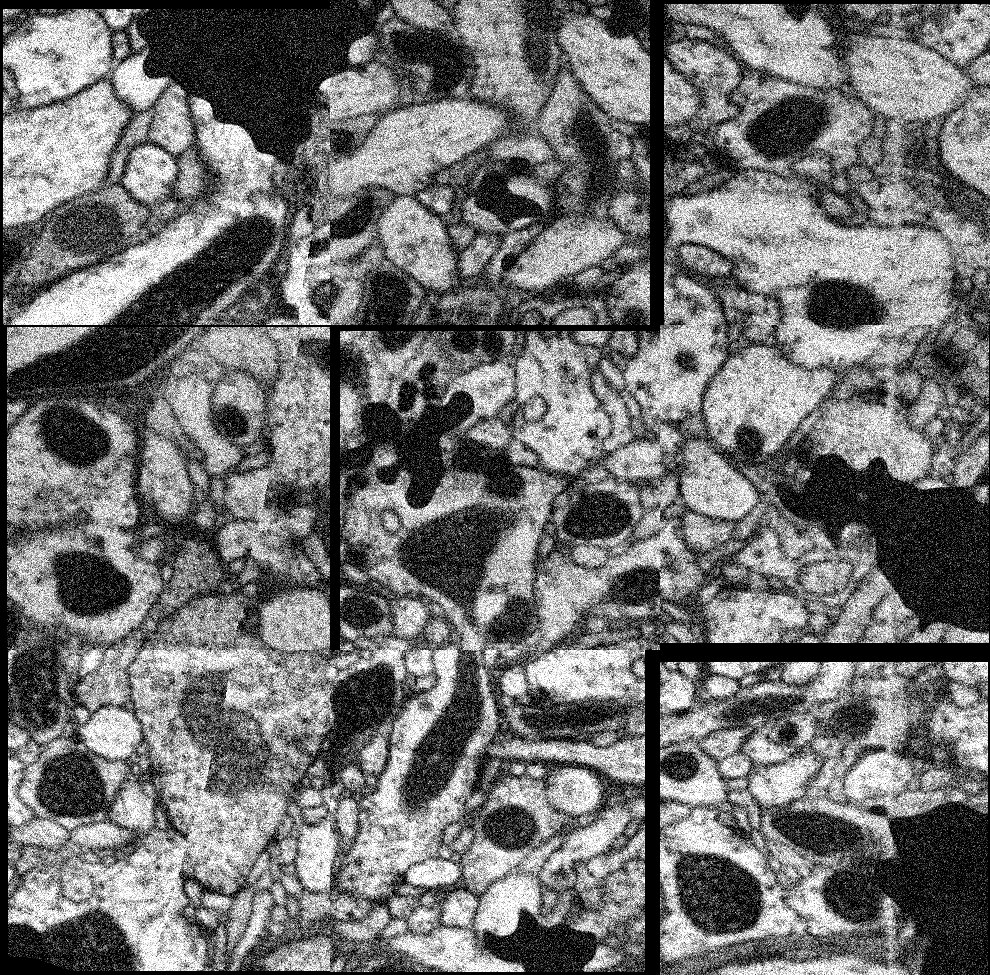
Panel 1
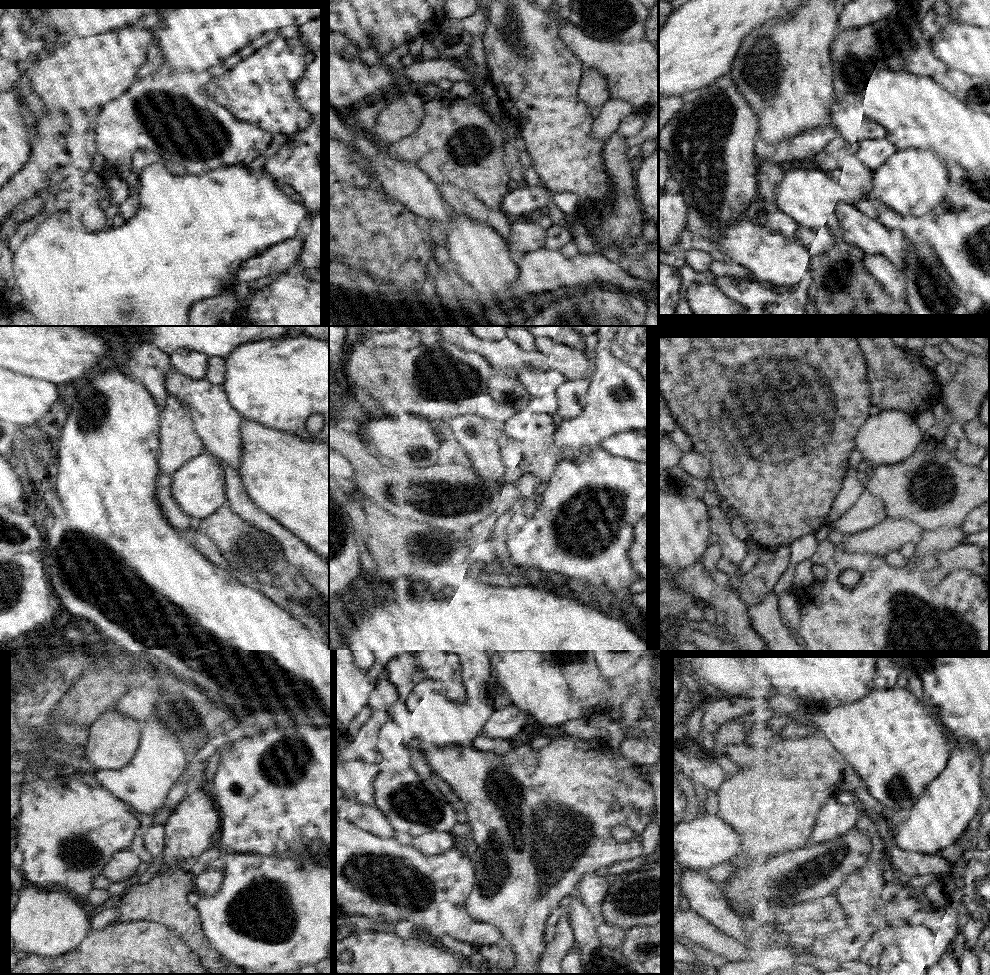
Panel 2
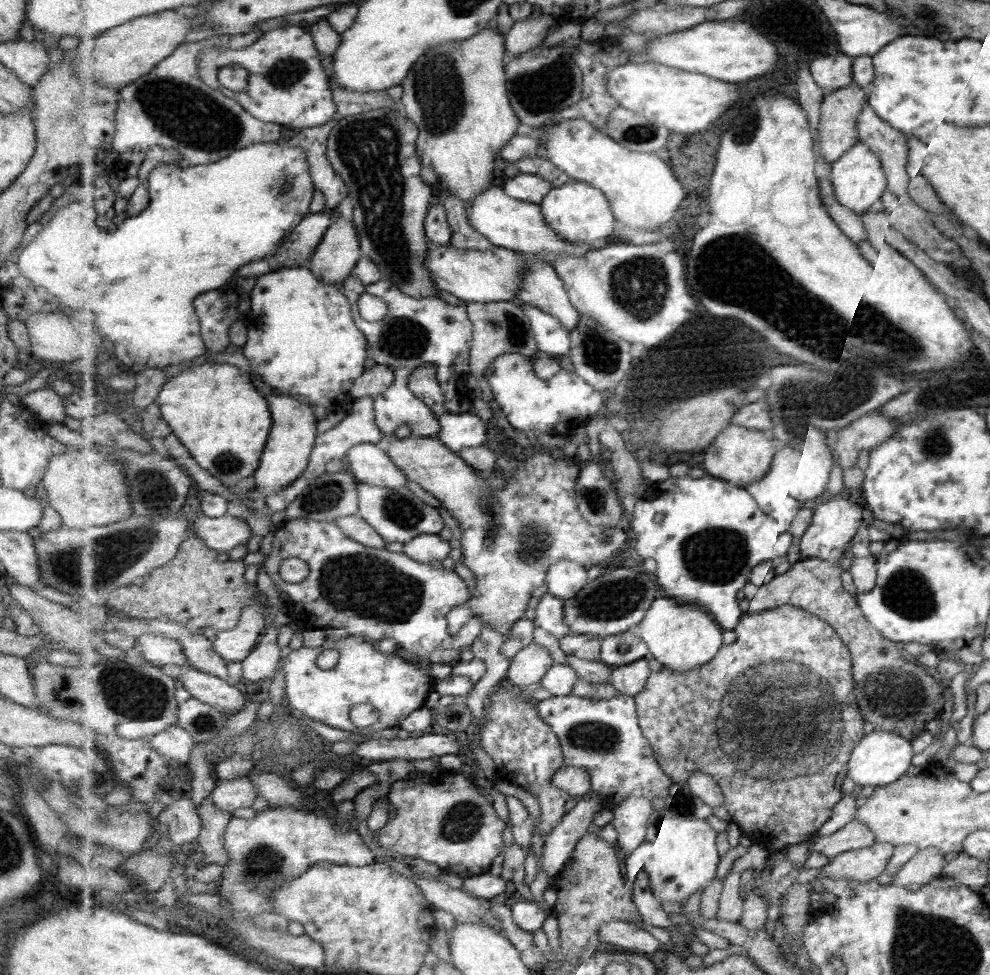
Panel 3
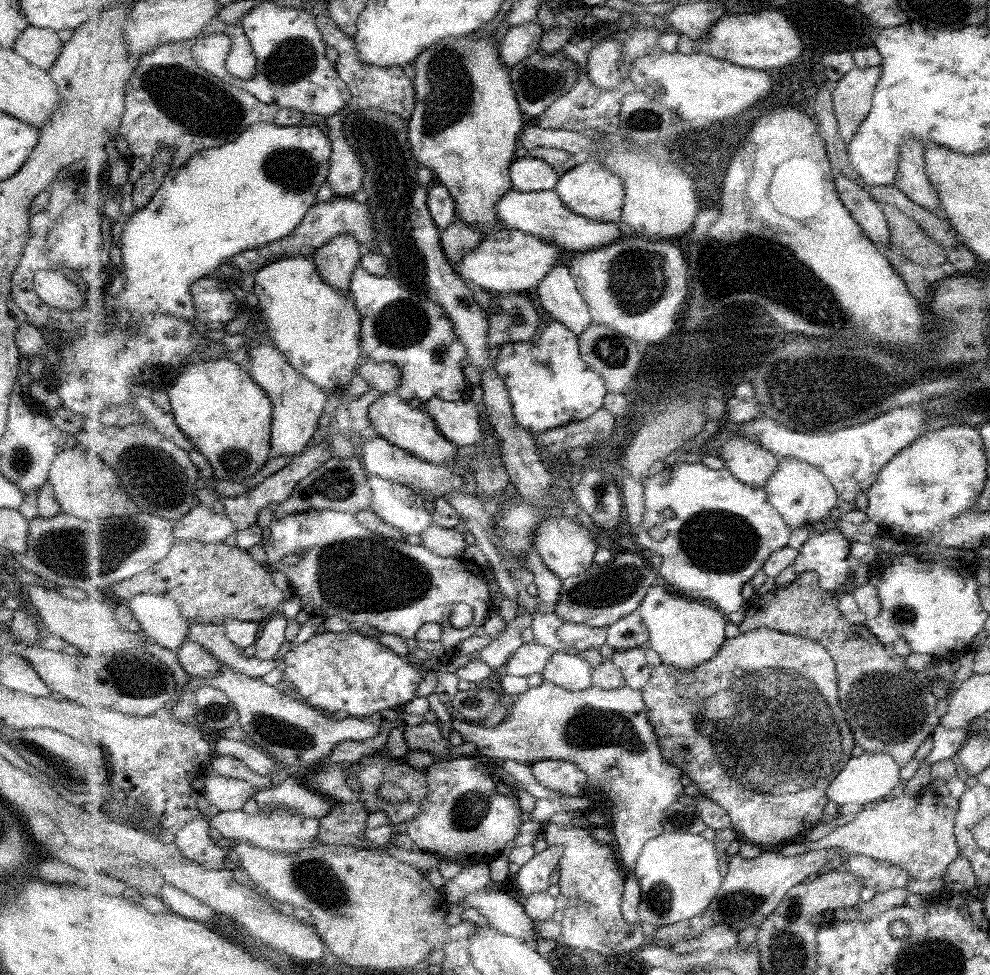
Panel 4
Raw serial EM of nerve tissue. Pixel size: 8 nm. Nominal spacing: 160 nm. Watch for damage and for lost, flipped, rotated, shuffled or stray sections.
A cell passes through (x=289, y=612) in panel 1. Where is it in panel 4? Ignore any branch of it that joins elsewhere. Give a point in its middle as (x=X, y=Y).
(x=686, y=633)

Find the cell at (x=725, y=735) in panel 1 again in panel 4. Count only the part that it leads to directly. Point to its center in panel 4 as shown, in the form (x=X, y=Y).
(x=197, y=662)

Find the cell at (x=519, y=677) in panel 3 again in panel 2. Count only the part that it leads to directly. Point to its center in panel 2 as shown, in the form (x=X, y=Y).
(x=552, y=963)

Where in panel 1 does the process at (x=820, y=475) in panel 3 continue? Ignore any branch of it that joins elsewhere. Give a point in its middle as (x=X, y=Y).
(x=190, y=408)

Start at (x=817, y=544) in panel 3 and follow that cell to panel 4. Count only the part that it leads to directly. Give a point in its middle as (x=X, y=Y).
(x=827, y=553)

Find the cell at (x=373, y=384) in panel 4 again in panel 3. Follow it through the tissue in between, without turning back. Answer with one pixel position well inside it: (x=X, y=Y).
(x=379, y=379)

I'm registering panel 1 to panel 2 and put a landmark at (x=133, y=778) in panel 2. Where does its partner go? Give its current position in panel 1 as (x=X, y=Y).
(x=224, y=454)

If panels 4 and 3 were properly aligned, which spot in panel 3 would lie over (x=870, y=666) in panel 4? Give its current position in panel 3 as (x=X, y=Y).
(x=876, y=653)

